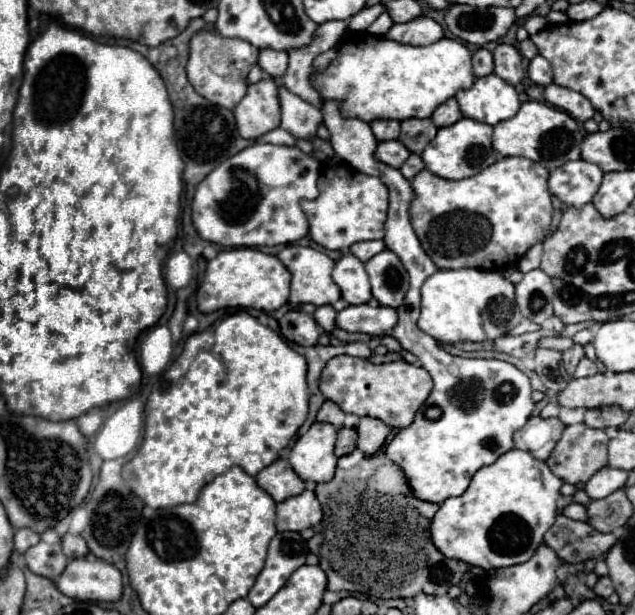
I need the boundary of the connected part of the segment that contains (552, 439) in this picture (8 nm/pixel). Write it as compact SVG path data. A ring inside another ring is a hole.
M540 415L530 417L528 423L514 433L514 445L516 449L528 451L532 457L546 461L560 441L560 435L564 431L564 423L556 417L544 419Z

